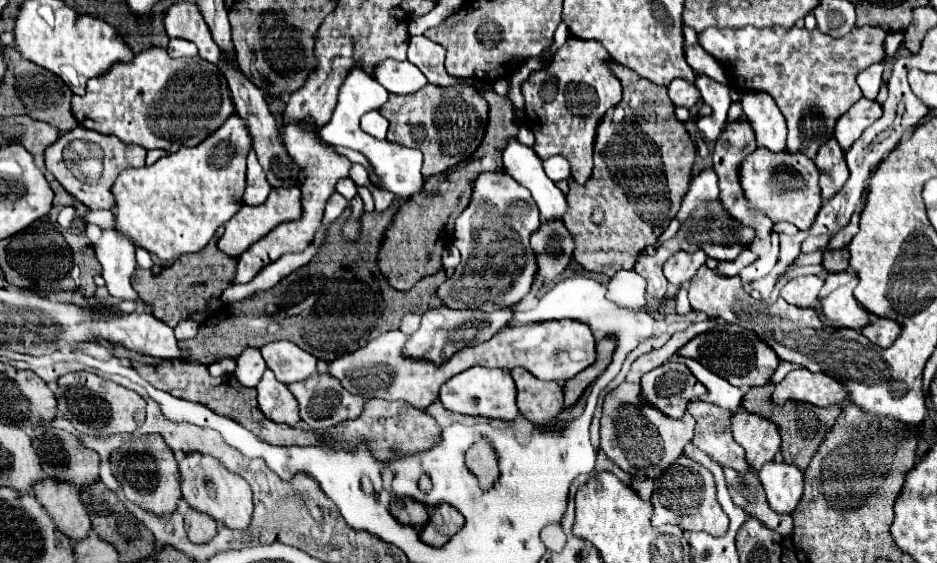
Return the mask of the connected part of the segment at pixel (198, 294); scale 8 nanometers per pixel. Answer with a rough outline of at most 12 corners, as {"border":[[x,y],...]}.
{"border":[[213,238],[131,284],[175,328],[229,286],[237,258]]}

